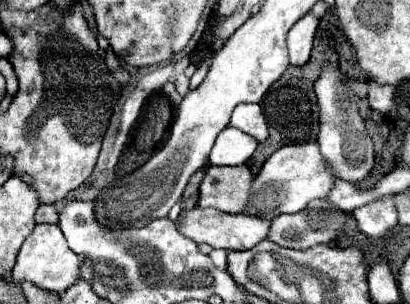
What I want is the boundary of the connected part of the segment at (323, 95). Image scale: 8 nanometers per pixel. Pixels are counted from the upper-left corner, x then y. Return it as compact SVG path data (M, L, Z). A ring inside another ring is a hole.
M325 67L321 77L315 81L315 93L321 109L321 131L319 131L319 147L327 165L333 169L335 177L357 183L369 175L375 165L373 141L365 131L365 123L357 111L357 101L367 97L369 83L367 81L351 81L337 69Z

